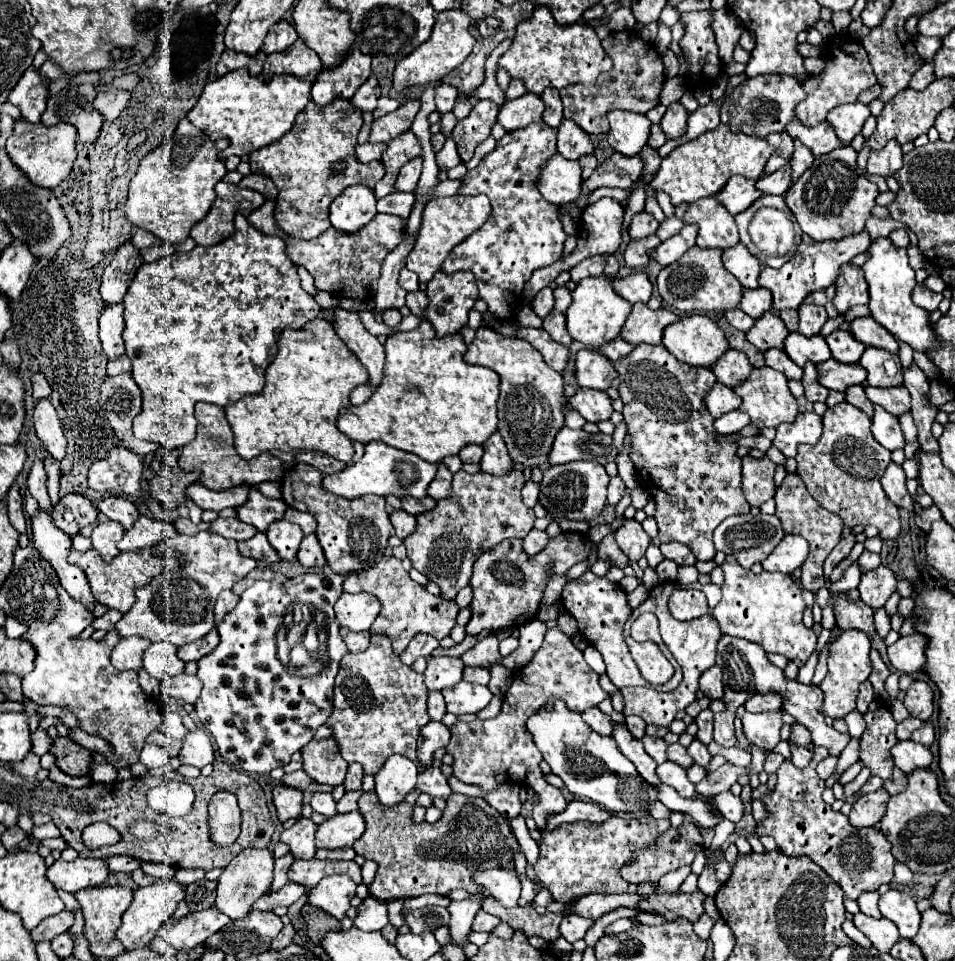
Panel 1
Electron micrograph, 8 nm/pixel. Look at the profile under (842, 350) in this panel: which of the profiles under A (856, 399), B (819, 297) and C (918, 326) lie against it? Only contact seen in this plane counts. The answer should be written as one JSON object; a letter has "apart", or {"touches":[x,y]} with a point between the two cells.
{"A":"apart","B":"apart","C":"apart"}

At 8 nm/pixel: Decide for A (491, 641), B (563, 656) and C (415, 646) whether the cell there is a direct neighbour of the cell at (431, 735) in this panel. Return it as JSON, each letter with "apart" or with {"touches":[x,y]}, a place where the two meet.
{"A":"apart","B":{"touches":[450,738]},"C":"apart"}

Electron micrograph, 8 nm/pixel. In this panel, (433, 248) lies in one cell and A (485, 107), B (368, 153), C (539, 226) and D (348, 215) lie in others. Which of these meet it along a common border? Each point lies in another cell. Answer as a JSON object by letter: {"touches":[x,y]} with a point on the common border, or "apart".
{"A":"apart","B":"apart","C":{"touches":[473,231]},"D":"apart"}

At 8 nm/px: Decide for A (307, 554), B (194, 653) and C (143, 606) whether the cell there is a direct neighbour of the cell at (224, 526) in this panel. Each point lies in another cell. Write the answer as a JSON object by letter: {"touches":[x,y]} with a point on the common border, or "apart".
{"A":"apart","B":"apart","C":{"touches":[222,536]}}

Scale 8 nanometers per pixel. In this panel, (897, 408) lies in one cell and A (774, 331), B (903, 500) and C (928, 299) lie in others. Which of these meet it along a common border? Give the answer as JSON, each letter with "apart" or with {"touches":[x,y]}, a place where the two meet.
{"A":"apart","B":"apart","C":"apart"}

